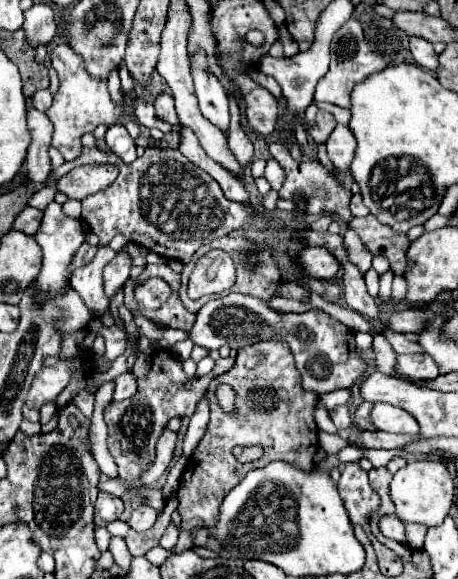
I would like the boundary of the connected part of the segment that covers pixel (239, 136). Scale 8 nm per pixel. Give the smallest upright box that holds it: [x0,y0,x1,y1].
[229,94,253,168]

